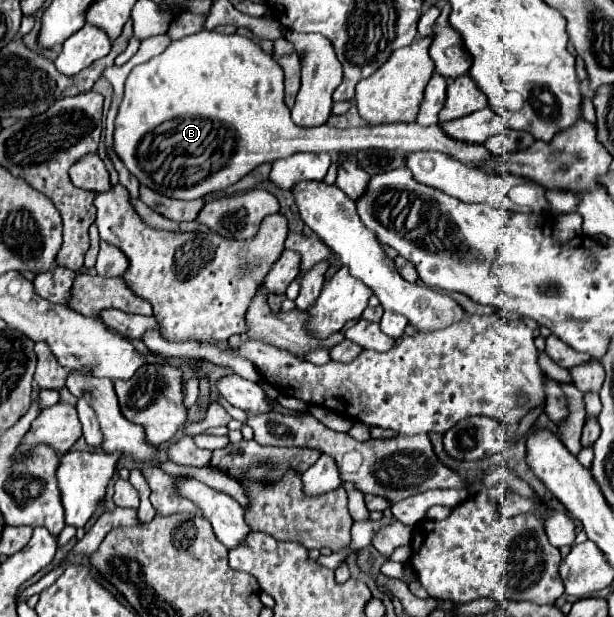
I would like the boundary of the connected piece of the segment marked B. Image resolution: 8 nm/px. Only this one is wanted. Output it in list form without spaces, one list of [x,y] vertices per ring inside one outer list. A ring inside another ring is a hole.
[[[201,31],[201,33],[193,33],[193,35],[187,35],[183,39],[177,39],[177,41],[171,41],[171,45],[157,57],[153,57],[151,61],[143,63],[143,65],[137,65],[127,81],[125,81],[125,95],[123,95],[123,101],[119,105],[119,113],[117,113],[117,119],[115,119],[115,133],[113,133],[113,139],[115,139],[115,151],[117,155],[121,157],[121,161],[125,163],[125,167],[141,181],[141,185],[147,185],[149,189],[161,193],[161,195],[167,195],[167,197],[173,197],[173,199],[199,199],[207,193],[213,193],[213,191],[221,191],[221,189],[227,189],[229,185],[237,183],[241,177],[245,177],[249,171],[253,171],[257,165],[261,163],[273,163],[275,159],[281,159],[281,157],[289,157],[289,155],[295,155],[295,153],[301,153],[301,151],[309,151],[309,153],[341,153],[341,151],[351,151],[351,149],[371,149],[371,147],[377,147],[377,149],[389,149],[389,151],[403,151],[403,153],[413,153],[413,151],[441,151],[441,153],[447,153],[451,155],[453,159],[465,163],[465,165],[473,165],[473,167],[479,167],[483,169],[485,163],[489,163],[491,157],[495,157],[485,145],[479,145],[479,143],[465,143],[465,141],[459,141],[459,139],[453,139],[449,137],[447,133],[443,133],[443,129],[439,125],[417,125],[417,123],[399,123],[399,125],[377,125],[373,129],[369,127],[357,127],[357,129],[335,129],[335,127],[327,127],[327,125],[321,125],[321,127],[311,127],[311,129],[305,129],[305,127],[299,127],[291,121],[291,115],[289,115],[289,107],[285,105],[284,101],[284,73],[283,69],[271,59],[271,55],[263,53],[259,45],[255,45],[253,41],[233,33],[233,35],[221,35],[221,33],[215,33],[215,31]]]

